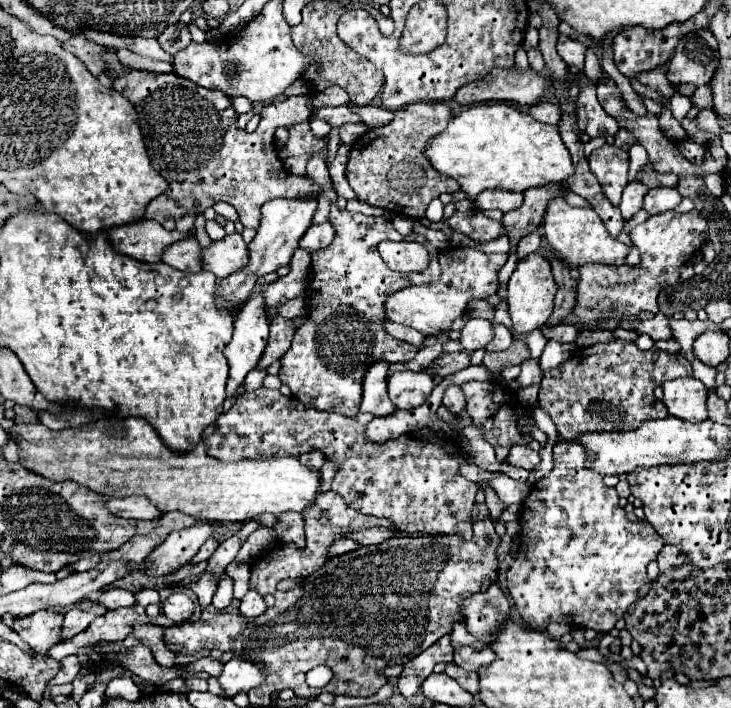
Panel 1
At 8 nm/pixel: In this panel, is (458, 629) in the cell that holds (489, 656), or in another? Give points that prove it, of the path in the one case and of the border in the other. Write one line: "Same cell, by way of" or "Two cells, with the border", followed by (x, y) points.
Two cells, with the border (454, 649), (471, 647), (472, 649), (482, 650), (483, 648), (491, 647)

